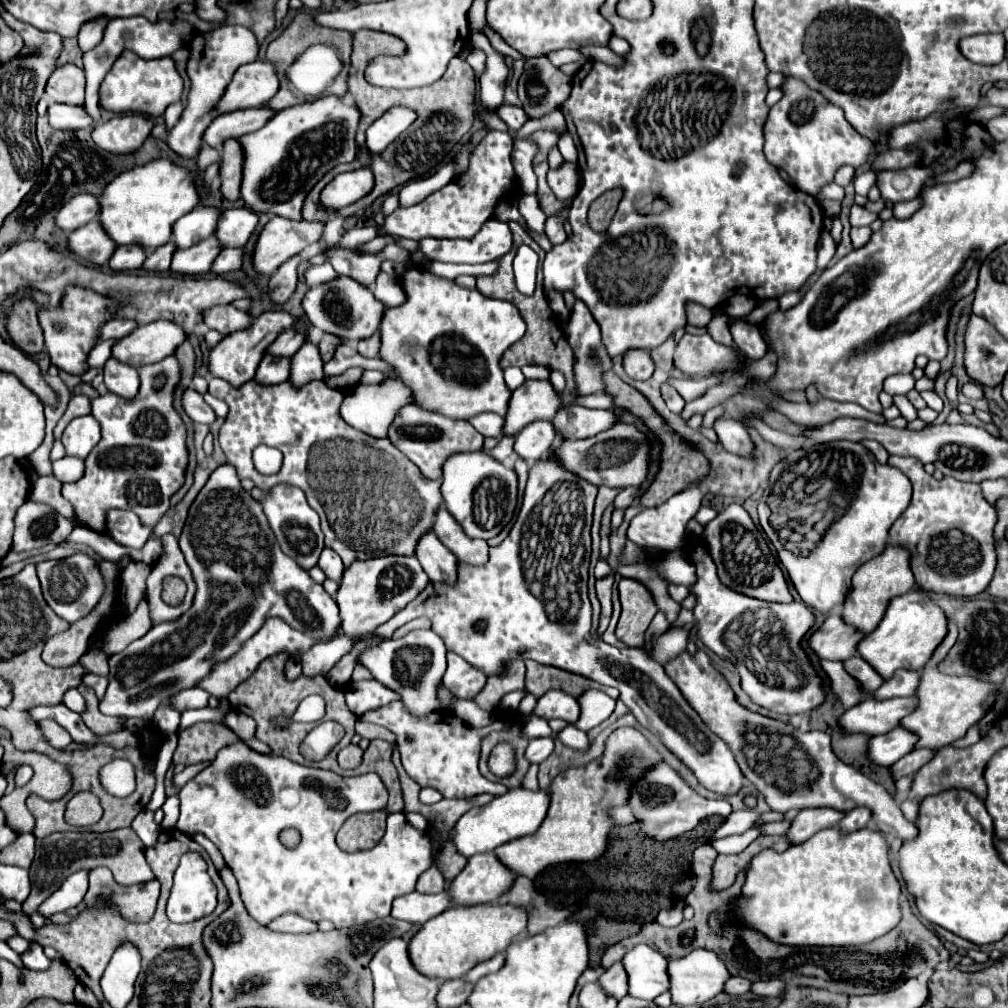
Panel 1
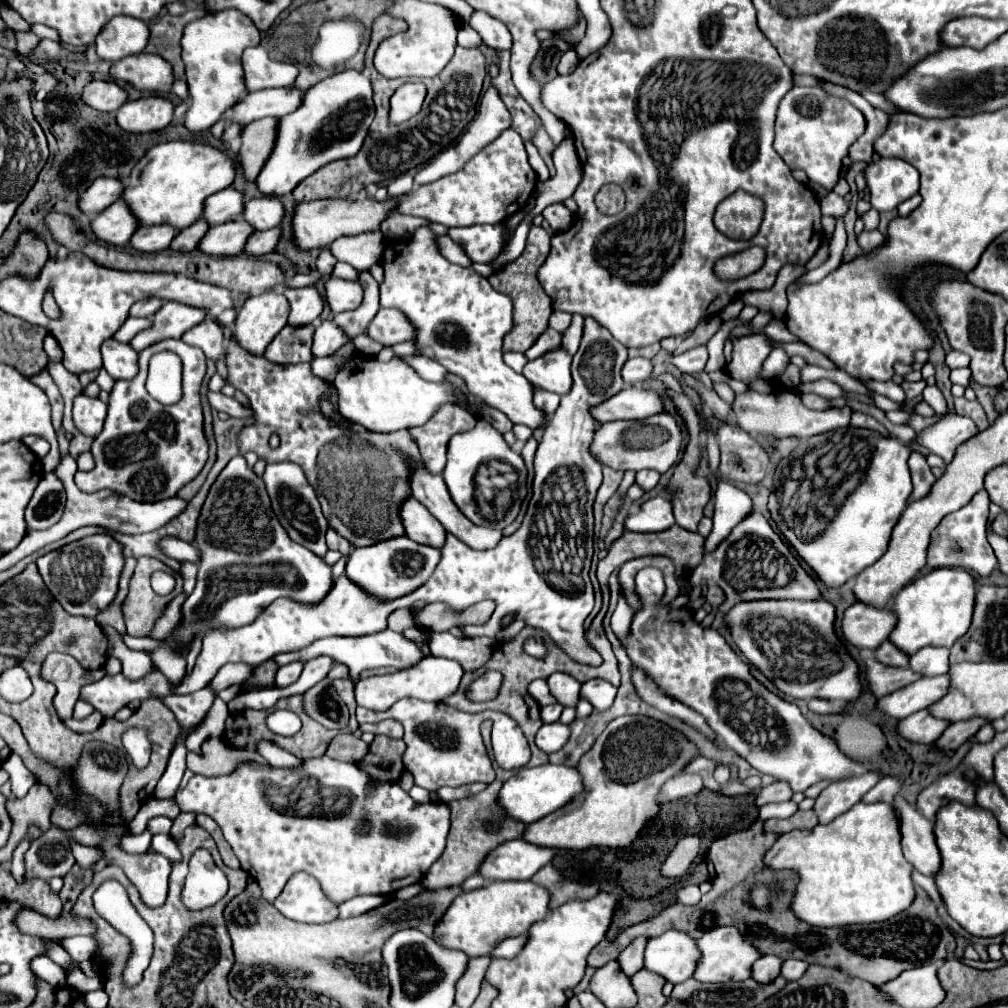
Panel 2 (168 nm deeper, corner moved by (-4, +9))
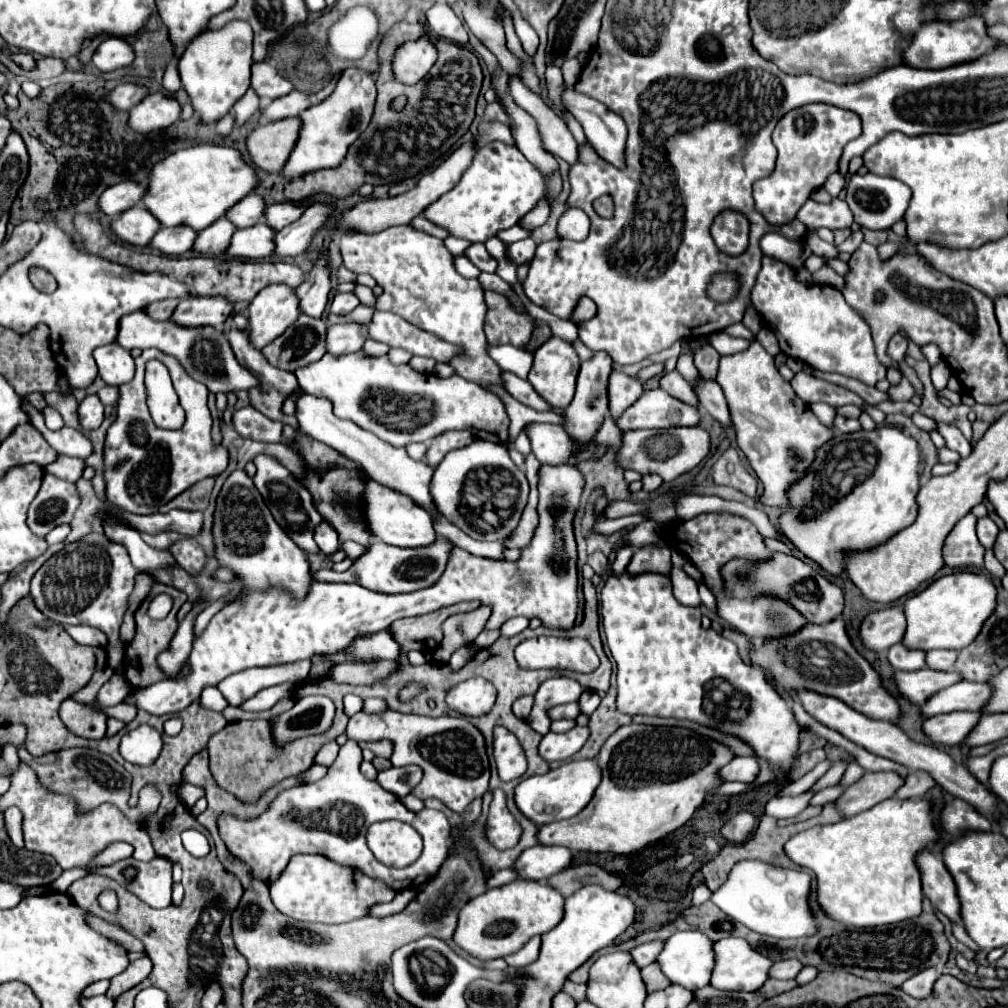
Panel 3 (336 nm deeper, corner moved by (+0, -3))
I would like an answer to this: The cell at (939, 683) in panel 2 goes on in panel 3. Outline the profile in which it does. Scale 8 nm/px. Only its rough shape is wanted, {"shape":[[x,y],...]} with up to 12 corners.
{"shape":[[961,680],[921,704],[923,718],[981,710],[989,684]]}

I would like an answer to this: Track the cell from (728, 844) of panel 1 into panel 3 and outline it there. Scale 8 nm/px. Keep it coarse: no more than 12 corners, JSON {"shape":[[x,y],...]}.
{"shape":[[811,794],[771,798],[765,814],[795,818],[809,806]]}

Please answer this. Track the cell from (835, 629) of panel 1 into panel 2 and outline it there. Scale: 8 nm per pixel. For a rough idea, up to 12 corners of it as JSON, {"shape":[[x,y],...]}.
{"shape":[[891,608],[845,610],[845,642],[879,648],[895,628]]}

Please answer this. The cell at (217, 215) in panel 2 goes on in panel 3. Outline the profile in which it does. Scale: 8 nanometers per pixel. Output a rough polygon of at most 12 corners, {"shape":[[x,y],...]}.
{"shape":[[247,194],[225,218],[235,228],[249,228],[263,218],[263,198]]}

